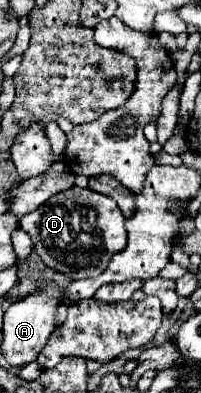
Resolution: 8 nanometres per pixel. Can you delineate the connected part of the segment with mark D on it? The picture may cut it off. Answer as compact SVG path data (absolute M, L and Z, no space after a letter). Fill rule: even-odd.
M72 187L70 191L52 195L38 211L24 215L20 219L20 229L24 229L34 243L36 253L46 267L68 275L70 279L98 277L110 263L114 253L126 247L124 215L114 203L114 199L100 195L92 189Z

